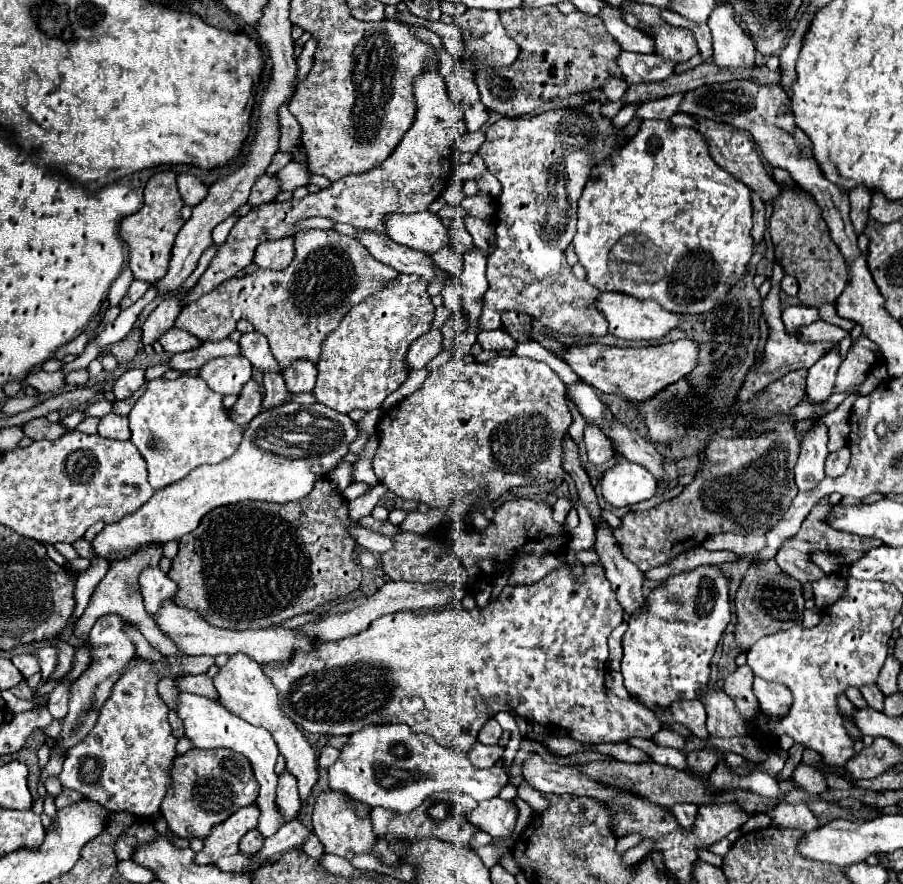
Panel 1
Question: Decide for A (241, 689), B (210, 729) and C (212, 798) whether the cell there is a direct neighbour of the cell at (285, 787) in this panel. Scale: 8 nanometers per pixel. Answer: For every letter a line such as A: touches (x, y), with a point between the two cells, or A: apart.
A: touches (297, 785)
B: touches (277, 803)
C: apart

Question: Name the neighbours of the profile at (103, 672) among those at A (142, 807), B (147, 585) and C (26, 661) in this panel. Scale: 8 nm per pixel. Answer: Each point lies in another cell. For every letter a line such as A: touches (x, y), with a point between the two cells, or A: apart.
A: touches (97, 717)
B: apart
C: apart

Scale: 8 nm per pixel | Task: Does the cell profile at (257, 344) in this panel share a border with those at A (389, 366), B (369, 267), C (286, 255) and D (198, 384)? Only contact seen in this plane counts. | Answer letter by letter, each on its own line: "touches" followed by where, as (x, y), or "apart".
A: apart
B: touches (269, 347)
C: apart
D: apart

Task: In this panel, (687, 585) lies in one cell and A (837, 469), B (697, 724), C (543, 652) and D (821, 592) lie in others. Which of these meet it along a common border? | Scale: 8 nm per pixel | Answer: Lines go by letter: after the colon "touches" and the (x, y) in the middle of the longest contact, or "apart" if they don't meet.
A: apart
B: touches (688, 699)
C: touches (648, 709)
D: apart

